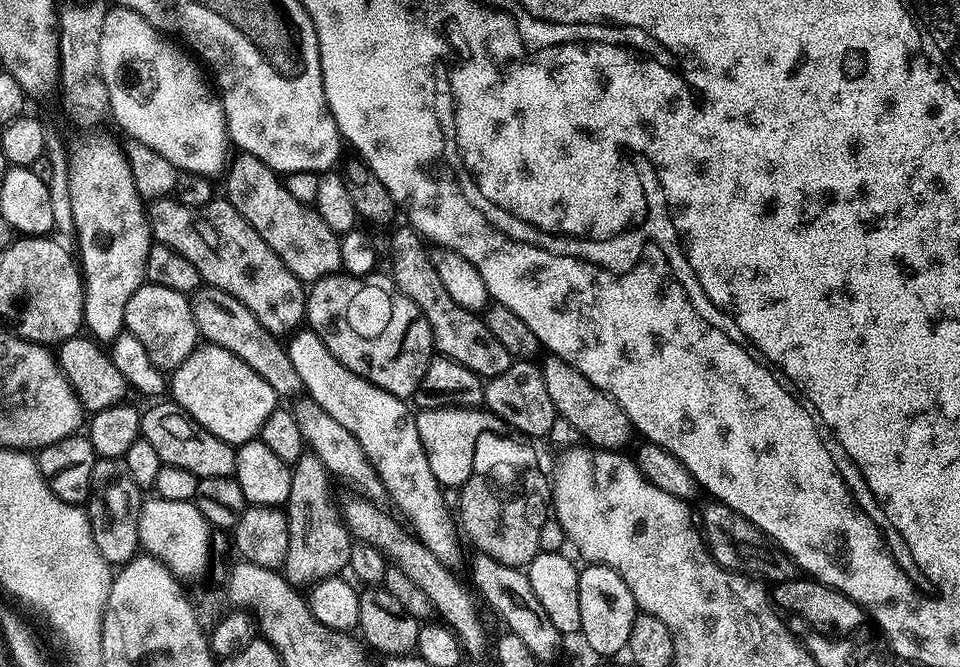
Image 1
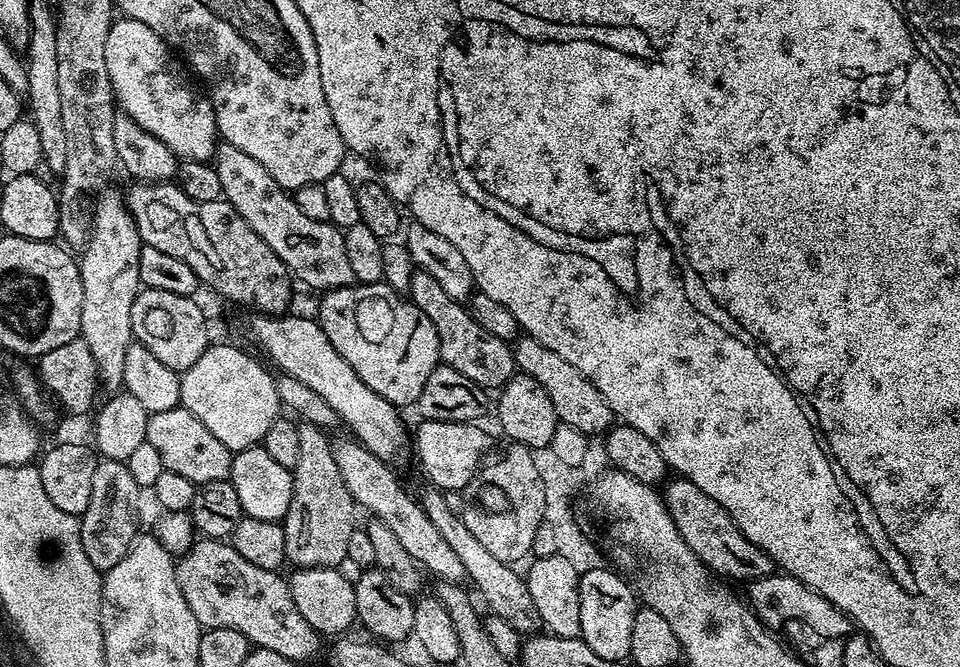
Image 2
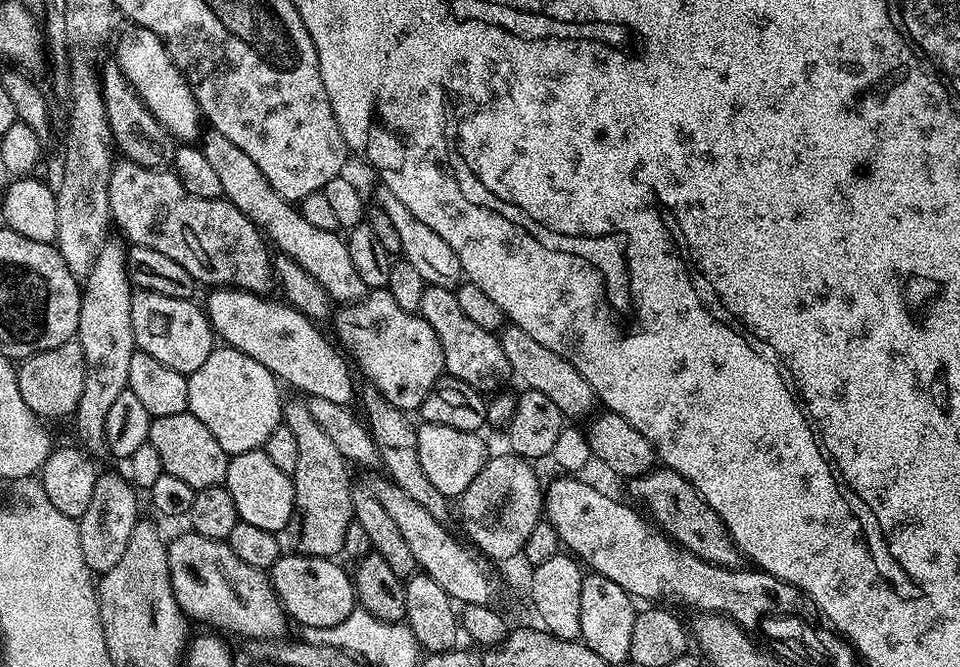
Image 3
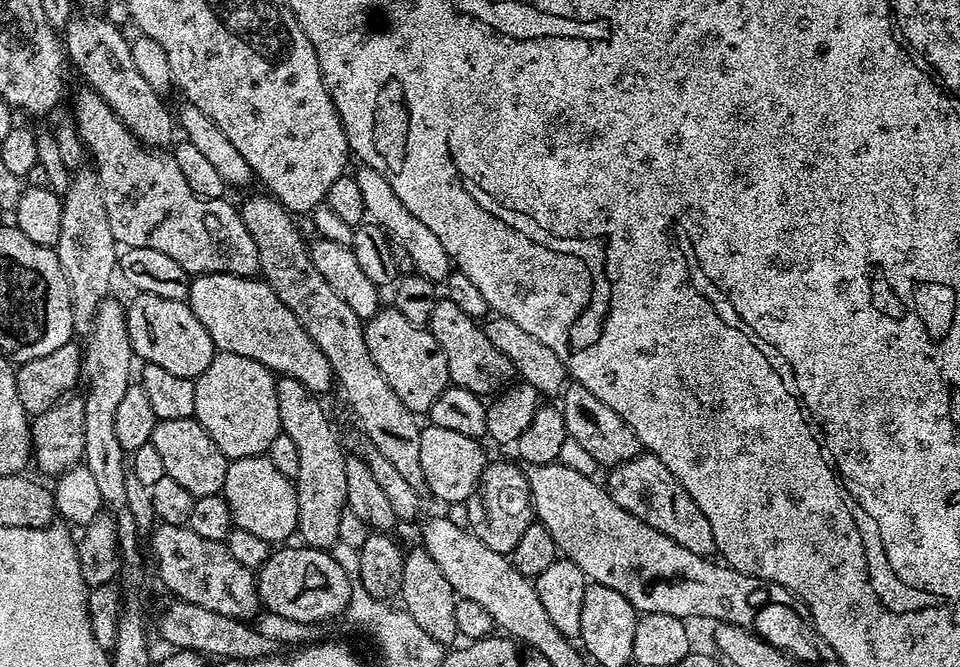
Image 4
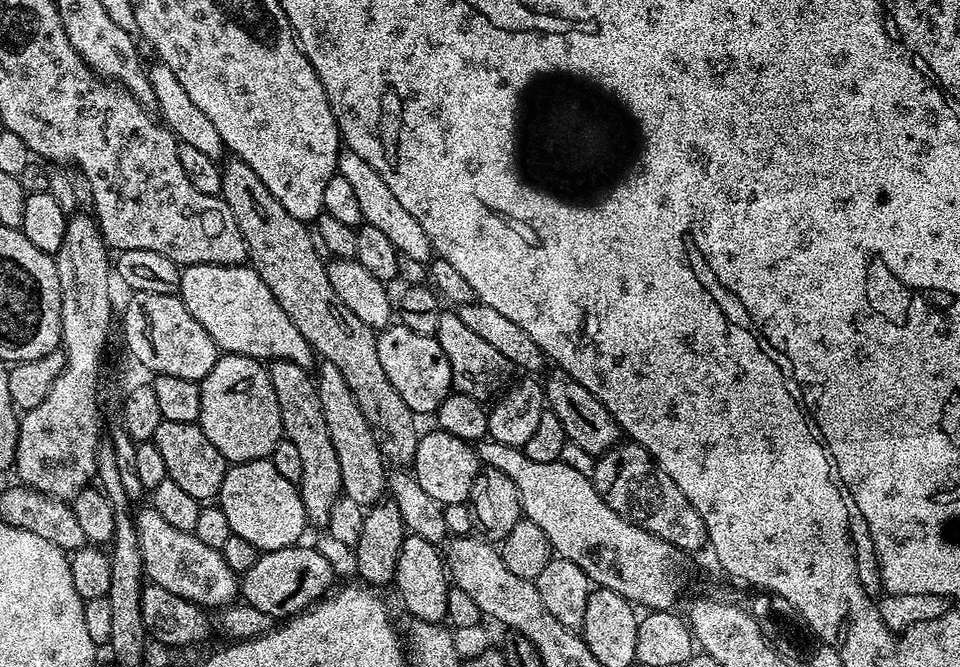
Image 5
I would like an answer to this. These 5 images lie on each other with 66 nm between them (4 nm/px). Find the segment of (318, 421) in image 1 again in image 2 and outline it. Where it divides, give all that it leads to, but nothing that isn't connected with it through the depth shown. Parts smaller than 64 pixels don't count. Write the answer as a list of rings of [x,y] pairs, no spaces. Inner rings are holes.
[[[355,438],[336,440],[332,453],[334,462],[338,462],[338,471],[342,474],[342,482],[346,482],[346,490],[350,490],[353,500],[361,509],[364,508],[375,519],[381,520],[402,542],[402,547],[414,558],[417,565],[425,573],[433,572],[440,582],[460,584],[465,579],[464,567],[458,554],[450,550],[450,545],[444,541],[442,534],[434,527],[434,522],[426,518],[419,499],[400,485],[400,480],[391,472],[389,465],[380,460],[370,450],[360,445]]]

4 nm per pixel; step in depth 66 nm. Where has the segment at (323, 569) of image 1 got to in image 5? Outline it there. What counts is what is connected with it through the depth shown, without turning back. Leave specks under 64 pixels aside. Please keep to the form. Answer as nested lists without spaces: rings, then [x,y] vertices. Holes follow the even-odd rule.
[[[289,360],[271,361],[267,370],[274,394],[278,394],[283,439],[294,442],[302,457],[302,478],[298,487],[309,525],[327,525],[330,510],[342,495],[342,469],[338,466],[338,450],[334,450],[334,442],[330,442],[330,430],[326,430],[326,414],[322,414],[322,402],[318,398],[313,373]]]

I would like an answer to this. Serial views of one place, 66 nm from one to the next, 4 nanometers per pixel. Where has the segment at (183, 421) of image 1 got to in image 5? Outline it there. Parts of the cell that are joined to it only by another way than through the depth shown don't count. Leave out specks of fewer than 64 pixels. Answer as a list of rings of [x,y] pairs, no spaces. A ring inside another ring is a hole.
[[[164,419],[158,426],[158,430],[154,430],[151,443],[156,444],[159,452],[162,453],[168,479],[178,482],[178,486],[182,486],[182,490],[186,490],[190,498],[201,502],[212,502],[219,497],[230,461],[220,453],[218,446],[214,446],[214,442],[210,442],[210,438],[206,438],[199,423],[187,424]]]

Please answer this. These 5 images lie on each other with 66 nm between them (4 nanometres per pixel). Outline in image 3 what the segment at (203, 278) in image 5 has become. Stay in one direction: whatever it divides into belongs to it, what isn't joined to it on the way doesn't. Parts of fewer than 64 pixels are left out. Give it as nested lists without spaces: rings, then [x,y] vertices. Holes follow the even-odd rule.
[[[223,286],[213,287],[209,292],[212,293],[206,303],[206,315],[213,333],[219,339],[221,336],[227,347],[237,348],[242,354],[262,362],[262,366],[276,375],[277,381],[301,388],[309,397],[321,396],[330,402],[352,404],[352,376],[340,358],[341,351],[316,329],[319,327],[311,316],[299,312],[283,299],[268,300],[272,298],[258,292]]]

